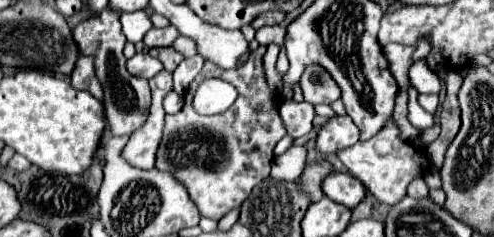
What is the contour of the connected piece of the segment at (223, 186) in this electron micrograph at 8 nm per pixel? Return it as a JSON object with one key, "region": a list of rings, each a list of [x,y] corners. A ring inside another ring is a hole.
{"region":[[[259,45],[255,51],[251,51],[247,63],[241,69],[223,71],[221,67],[215,67],[215,63],[205,63],[203,71],[189,85],[189,89],[185,93],[185,107],[179,113],[175,113],[173,117],[165,117],[163,141],[161,141],[159,151],[157,151],[155,167],[159,167],[161,171],[167,171],[167,173],[173,173],[179,181],[183,181],[187,185],[189,195],[195,201],[195,205],[197,205],[197,209],[199,209],[199,213],[203,217],[219,221],[231,209],[241,207],[243,199],[247,199],[247,195],[253,191],[253,187],[269,177],[271,161],[273,161],[273,149],[281,141],[281,137],[285,135],[285,125],[283,125],[283,121],[279,117],[281,95],[273,93],[269,89],[267,81],[265,81],[265,69],[263,69],[263,55],[265,55],[265,51],[267,51],[267,47]],[[213,77],[229,81],[237,89],[239,95],[237,95],[237,101],[225,113],[205,117],[205,115],[195,113],[195,109],[193,109],[193,95],[195,95],[195,89],[197,89],[197,85],[201,81],[213,79]]]}

